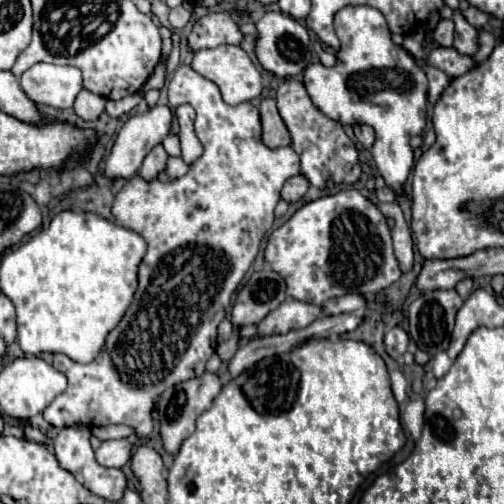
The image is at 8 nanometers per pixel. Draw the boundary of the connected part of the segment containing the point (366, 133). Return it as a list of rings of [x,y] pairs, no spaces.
[[[354,123],[354,125],[352,125],[352,129],[354,129],[356,139],[358,139],[364,147],[372,147],[372,143],[374,143],[374,129],[372,129],[370,125]]]

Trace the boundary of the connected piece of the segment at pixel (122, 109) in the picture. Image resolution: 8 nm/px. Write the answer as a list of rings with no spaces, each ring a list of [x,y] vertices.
[[[136,93],[134,97],[124,97],[122,101],[108,101],[104,111],[106,111],[110,117],[120,117],[122,113],[128,113],[130,109],[134,109],[134,107],[140,103],[140,99],[142,99],[142,93]]]

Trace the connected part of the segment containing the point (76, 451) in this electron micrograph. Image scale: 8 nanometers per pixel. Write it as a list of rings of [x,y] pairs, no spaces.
[[[68,427],[68,429],[60,429],[56,439],[54,439],[54,451],[56,457],[60,461],[60,465],[70,471],[86,489],[90,489],[94,495],[106,499],[106,501],[114,501],[120,503],[124,491],[126,491],[126,477],[120,469],[110,469],[110,467],[102,467],[96,457],[94,457],[94,449],[90,445],[90,431],[82,431],[76,427]]]

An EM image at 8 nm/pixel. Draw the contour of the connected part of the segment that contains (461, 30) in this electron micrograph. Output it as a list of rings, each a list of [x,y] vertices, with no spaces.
[[[460,9],[454,11],[452,15],[454,21],[454,47],[458,53],[464,55],[474,55],[478,49],[478,29],[472,27],[460,13]]]

